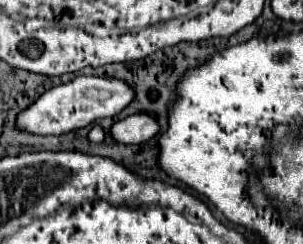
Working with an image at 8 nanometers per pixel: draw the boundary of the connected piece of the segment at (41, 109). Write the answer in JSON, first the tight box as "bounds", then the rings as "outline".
{"bounds":[18,75,134,135],"outline":[[[80,75],[68,83],[56,85],[46,91],[34,105],[18,115],[18,129],[36,133],[36,135],[60,135],[80,127],[86,127],[104,117],[116,117],[130,101],[134,99],[132,87],[116,77],[96,77]]]}

